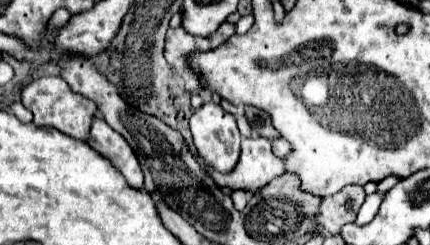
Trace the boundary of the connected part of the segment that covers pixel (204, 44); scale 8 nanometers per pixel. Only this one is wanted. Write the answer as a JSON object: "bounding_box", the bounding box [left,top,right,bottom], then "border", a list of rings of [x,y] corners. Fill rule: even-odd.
{"bounding_box":[165,22,235,92],"border":[[[223,22],[219,26],[219,30],[215,34],[211,34],[211,36],[207,36],[207,38],[191,36],[181,26],[167,30],[167,38],[165,38],[165,60],[185,80],[185,86],[187,86],[189,92],[201,92],[203,88],[199,84],[197,72],[189,70],[185,66],[185,58],[191,52],[207,52],[207,50],[213,50],[213,48],[221,46],[223,42],[227,42],[229,36],[233,36],[233,30],[235,30],[235,26],[229,24],[229,22]]]}

